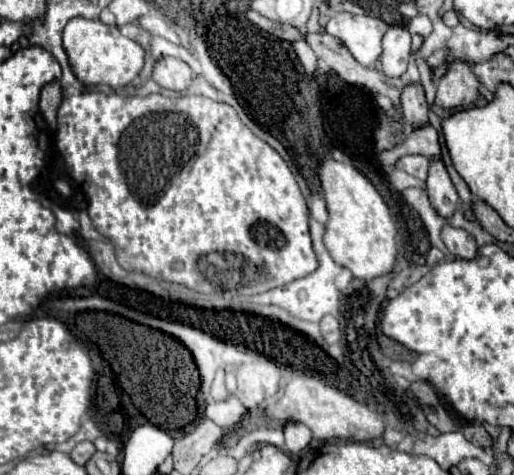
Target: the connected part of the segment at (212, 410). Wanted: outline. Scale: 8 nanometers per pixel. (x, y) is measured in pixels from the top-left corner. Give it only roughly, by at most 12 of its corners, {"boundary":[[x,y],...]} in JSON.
{"boundary":[[231,395],[209,403],[205,415],[217,425],[235,425],[247,413]]}

